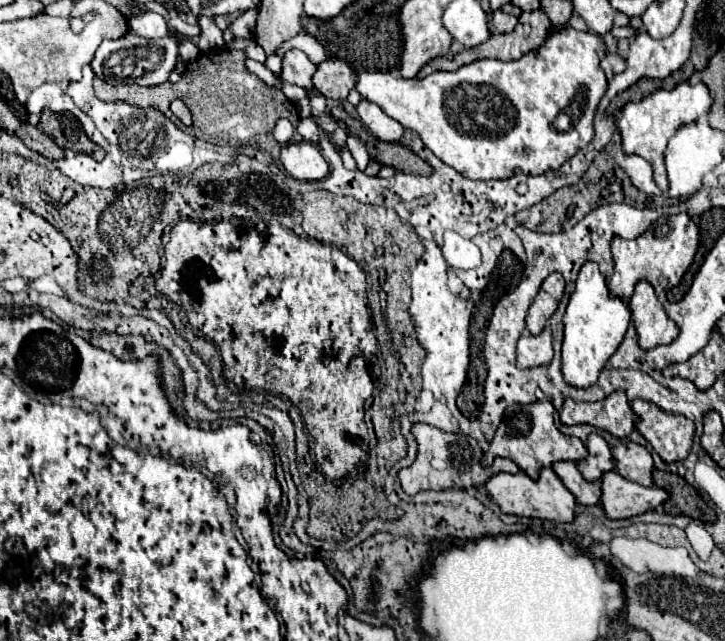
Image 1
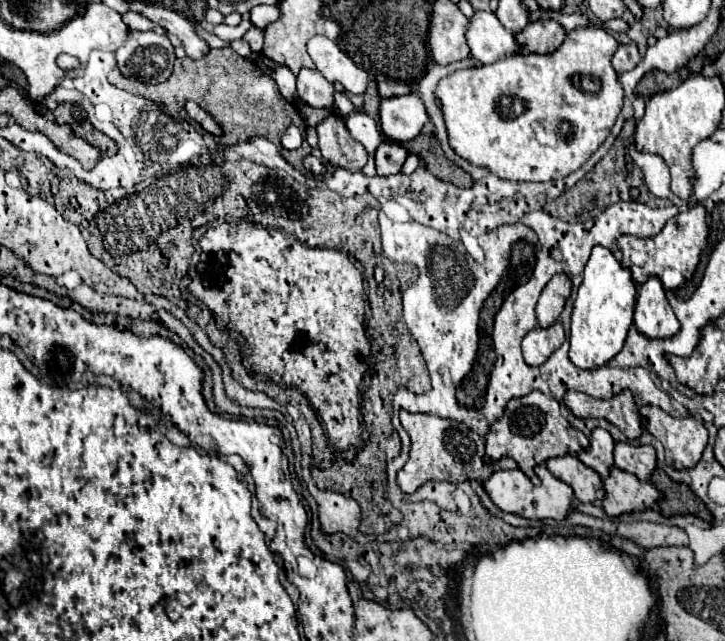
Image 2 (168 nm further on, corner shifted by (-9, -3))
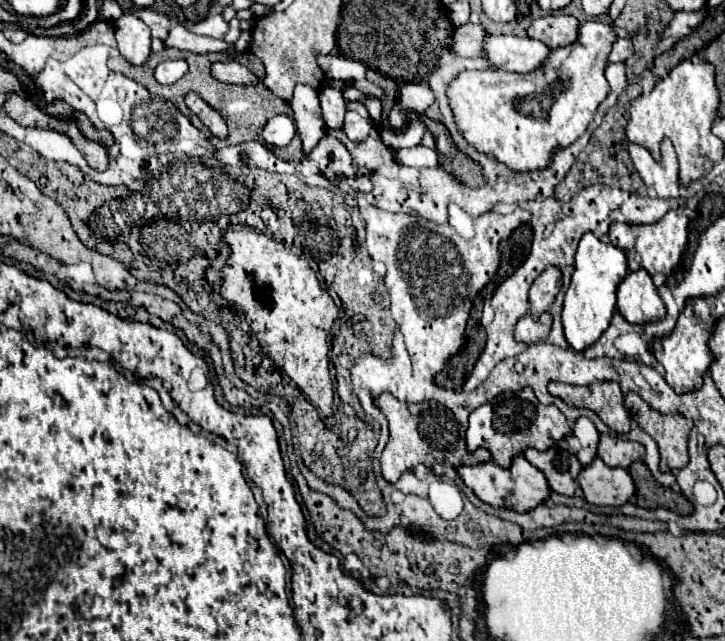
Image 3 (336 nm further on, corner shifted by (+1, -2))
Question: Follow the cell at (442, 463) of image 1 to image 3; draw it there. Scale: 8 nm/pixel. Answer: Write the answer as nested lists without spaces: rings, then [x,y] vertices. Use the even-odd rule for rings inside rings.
[[[382,394],[380,398],[376,398],[376,406],[384,412],[390,424],[390,440],[380,458],[382,476],[386,482],[396,482],[404,472],[414,470],[418,464],[424,464],[426,468],[432,468],[434,464],[446,464],[458,468],[458,466],[492,462],[492,454],[488,454],[488,450],[484,448],[468,452],[466,432],[446,406],[440,406],[436,402],[406,404],[398,402],[392,394]]]

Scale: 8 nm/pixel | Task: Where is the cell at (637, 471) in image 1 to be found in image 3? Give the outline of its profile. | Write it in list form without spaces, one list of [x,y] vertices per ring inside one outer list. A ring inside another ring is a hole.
[[[602,434],[598,456],[612,468],[628,468],[632,462],[644,456],[644,446],[630,440],[620,440],[614,434]]]

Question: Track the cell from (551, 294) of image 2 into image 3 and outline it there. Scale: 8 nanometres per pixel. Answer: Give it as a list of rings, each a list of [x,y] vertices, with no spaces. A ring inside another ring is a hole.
[[[556,266],[546,268],[534,280],[534,284],[530,286],[530,298],[528,298],[530,300],[530,316],[534,320],[540,318],[540,314],[544,314],[552,306],[556,294],[560,292],[560,284],[562,284],[562,274]]]

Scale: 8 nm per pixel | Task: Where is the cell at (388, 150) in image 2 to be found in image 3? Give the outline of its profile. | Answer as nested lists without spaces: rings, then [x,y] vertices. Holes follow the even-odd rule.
[[[368,98],[364,104],[366,104],[372,120],[374,120],[376,124],[380,124],[380,118],[382,118],[382,104],[380,104],[380,100],[378,100],[378,98]]]

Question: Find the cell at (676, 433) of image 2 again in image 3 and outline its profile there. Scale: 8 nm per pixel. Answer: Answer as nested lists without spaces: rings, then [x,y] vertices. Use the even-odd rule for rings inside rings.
[[[628,394],[624,404],[630,418],[656,440],[660,450],[660,470],[674,474],[684,468],[688,464],[688,434],[692,430],[692,420],[682,414],[660,414],[638,394]]]

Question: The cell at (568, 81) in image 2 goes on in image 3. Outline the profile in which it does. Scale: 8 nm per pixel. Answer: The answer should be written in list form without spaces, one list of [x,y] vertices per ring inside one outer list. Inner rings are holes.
[[[588,20],[584,26],[580,26],[576,42],[552,50],[550,56],[540,64],[540,68],[528,74],[518,74],[498,68],[460,72],[456,78],[448,82],[446,88],[448,104],[460,134],[480,154],[494,156],[498,162],[506,164],[512,172],[538,172],[548,168],[552,164],[556,150],[574,144],[594,120],[598,106],[608,98],[610,86],[604,76],[604,70],[614,40],[616,36],[608,24]]]

